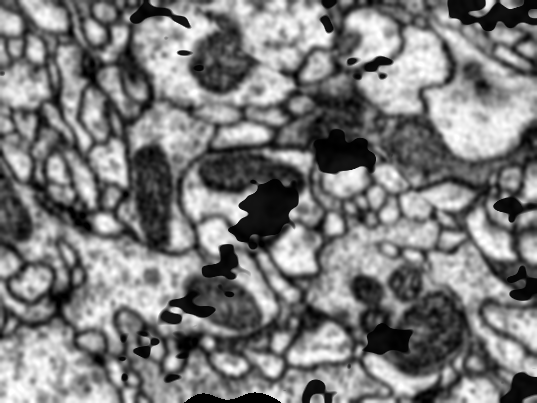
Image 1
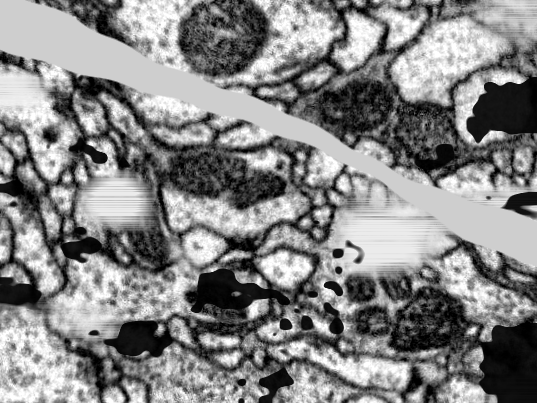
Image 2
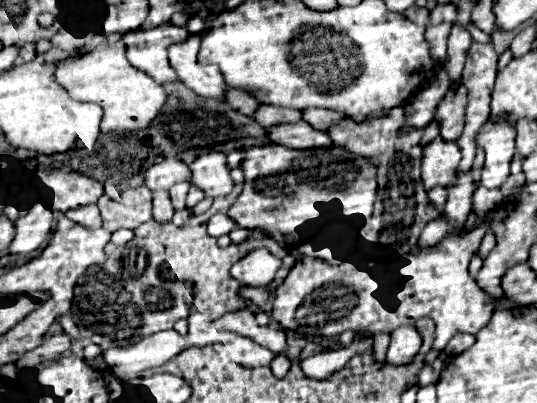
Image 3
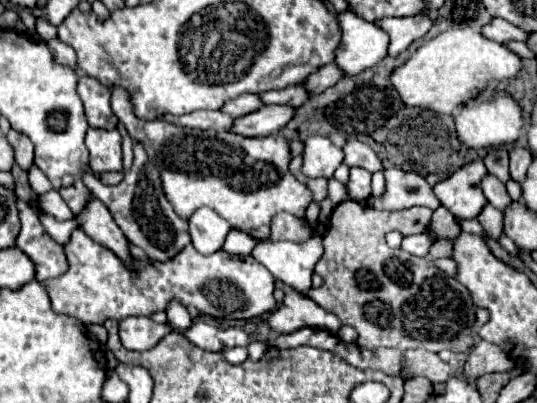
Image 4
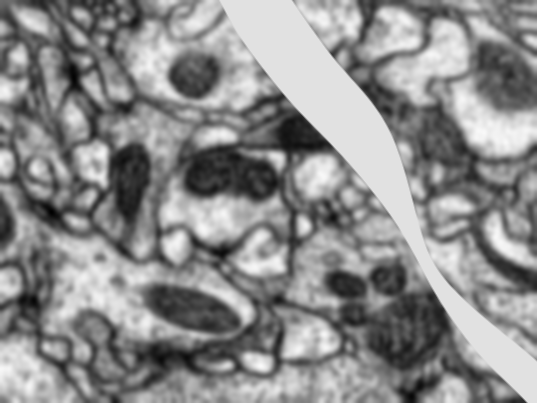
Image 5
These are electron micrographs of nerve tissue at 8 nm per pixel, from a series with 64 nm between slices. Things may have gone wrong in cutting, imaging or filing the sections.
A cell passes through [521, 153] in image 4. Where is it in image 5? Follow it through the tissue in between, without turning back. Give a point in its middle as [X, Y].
[529, 189]

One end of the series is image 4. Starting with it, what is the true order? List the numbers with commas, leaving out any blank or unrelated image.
4, 2, 3, 1, 5

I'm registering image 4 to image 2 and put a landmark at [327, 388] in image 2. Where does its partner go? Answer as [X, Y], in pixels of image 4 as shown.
[332, 374]

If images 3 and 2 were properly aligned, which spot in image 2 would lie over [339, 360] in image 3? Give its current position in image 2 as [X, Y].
[202, 352]

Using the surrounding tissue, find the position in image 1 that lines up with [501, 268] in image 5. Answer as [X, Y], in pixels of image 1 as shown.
[502, 280]

